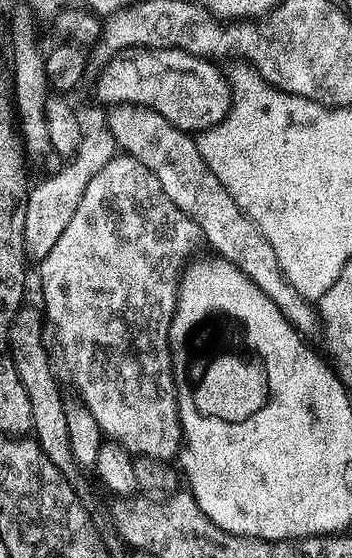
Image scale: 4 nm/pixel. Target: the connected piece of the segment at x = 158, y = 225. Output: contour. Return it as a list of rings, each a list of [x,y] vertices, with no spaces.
[[[125,153],[115,154],[112,161],[108,161],[108,165],[104,165],[104,169],[100,169],[100,173],[96,173],[96,177],[92,177],[92,181],[88,183],[88,189],[84,189],[84,197],[80,197],[80,205],[76,205],[76,213],[72,213],[72,221],[68,221],[68,226],[64,229],[64,233],[60,233],[60,241],[56,241],[56,245],[52,245],[52,253],[48,253],[48,257],[44,257],[40,261],[42,267],[42,303],[41,310],[44,312],[45,322],[48,324],[49,334],[52,336],[52,343],[58,346],[58,355],[62,358],[62,363],[66,366],[66,375],[74,382],[74,387],[78,390],[81,406],[89,411],[90,415],[96,419],[96,425],[100,425],[103,436],[111,443],[118,443],[131,457],[141,457],[143,459],[161,459],[170,461],[183,450],[184,440],[182,438],[182,421],[178,412],[178,380],[174,373],[174,356],[170,354],[170,327],[173,325],[175,311],[178,305],[179,287],[182,284],[182,274],[186,271],[188,264],[195,258],[193,256],[198,251],[198,246],[203,246],[202,231],[196,225],[196,221],[192,221],[192,217],[188,217],[176,205],[172,205],[168,193],[164,193],[164,189],[160,185],[160,181],[156,181],[156,177],[148,169],[144,169],[144,165],[140,165],[140,161],[136,161],[136,157]]]

